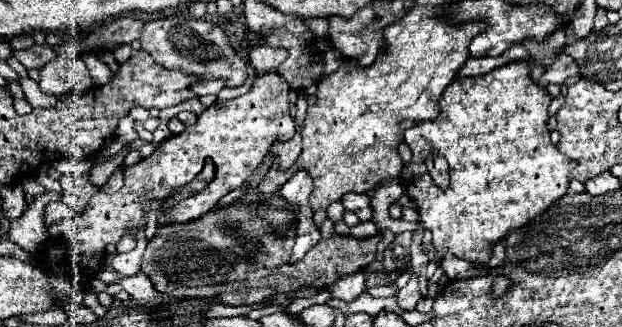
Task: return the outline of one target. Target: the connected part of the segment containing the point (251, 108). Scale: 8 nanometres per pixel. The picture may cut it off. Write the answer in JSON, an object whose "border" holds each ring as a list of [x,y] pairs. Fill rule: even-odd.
{"border":[[[274,72],[260,74],[250,92],[226,100],[216,102],[206,108],[198,122],[186,128],[180,134],[172,134],[158,148],[152,156],[142,158],[134,166],[124,168],[124,186],[116,194],[98,192],[88,202],[86,210],[80,214],[80,222],[74,218],[74,228],[64,232],[62,236],[50,238],[40,252],[36,252],[44,272],[54,274],[58,278],[68,280],[68,256],[74,260],[74,266],[82,272],[82,286],[96,276],[96,272],[104,266],[106,244],[118,244],[120,238],[126,234],[128,226],[134,224],[136,230],[148,218],[152,202],[158,202],[158,226],[164,224],[186,224],[190,220],[200,218],[202,214],[210,212],[214,204],[228,192],[240,188],[252,172],[258,168],[262,158],[268,154],[268,148],[276,140],[290,140],[294,136],[294,118],[288,112],[288,90],[290,86]],[[210,158],[214,162],[214,178],[194,196],[188,196],[172,206],[166,206],[166,198],[172,196],[178,188],[192,182],[204,168],[204,160]]]}

